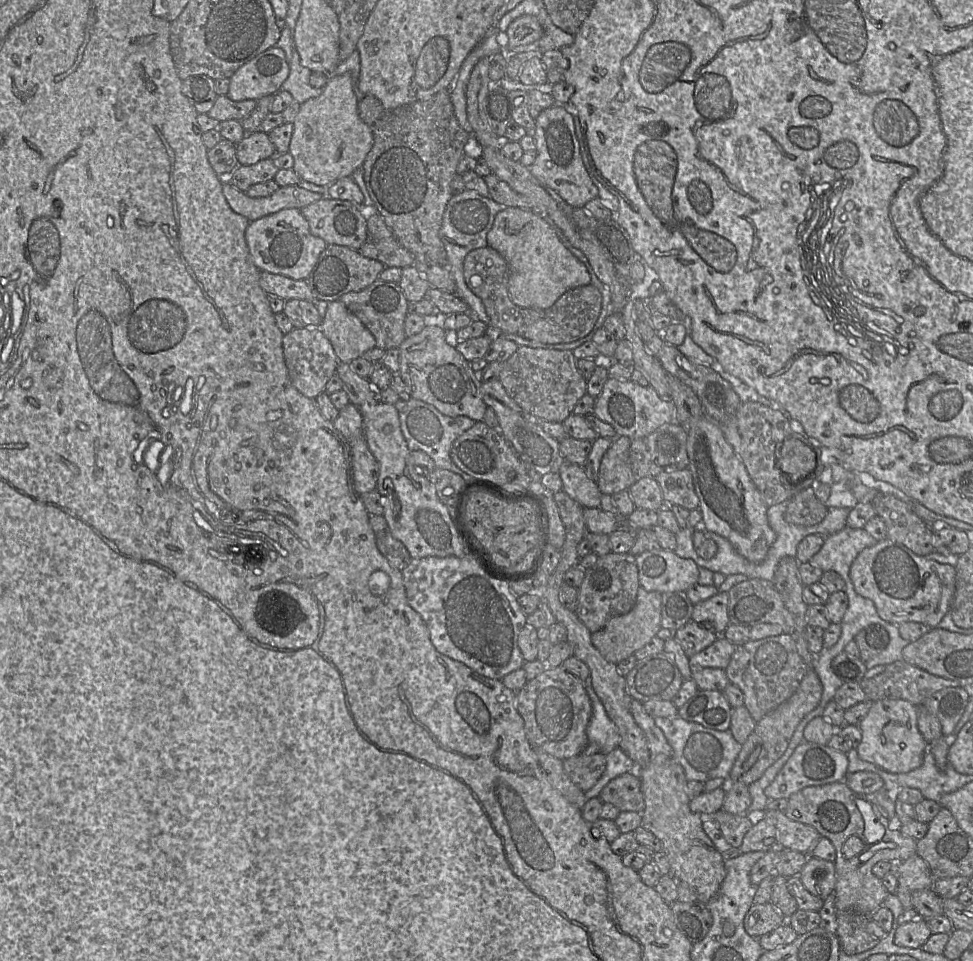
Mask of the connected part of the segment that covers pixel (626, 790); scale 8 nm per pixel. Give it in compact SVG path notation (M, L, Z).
M638 770L621 774L610 780L601 790L599 798L602 802L615 806L621 812L634 811L642 813L645 801Z

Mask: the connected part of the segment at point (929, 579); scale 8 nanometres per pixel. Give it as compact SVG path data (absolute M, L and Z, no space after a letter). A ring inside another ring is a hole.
M883 539L865 548L850 566L849 577L857 594L875 604L878 615L884 621L899 625L918 622L934 628L949 611L955 591L955 567L917 555L901 543Z

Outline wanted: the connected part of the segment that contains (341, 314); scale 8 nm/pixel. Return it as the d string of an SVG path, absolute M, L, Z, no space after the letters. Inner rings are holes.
M340 300L328 303L320 330L330 340L340 362L347 364L377 346L369 329Z

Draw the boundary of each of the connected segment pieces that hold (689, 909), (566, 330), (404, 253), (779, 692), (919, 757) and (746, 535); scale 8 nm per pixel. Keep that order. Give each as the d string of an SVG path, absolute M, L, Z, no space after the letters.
M677 900L672 902L670 907L678 928L692 944L701 941L707 935L713 922L707 904L699 901L684 903Z
M490 246L470 251L463 262L465 282L470 290L478 296L490 318L489 327L505 334L513 334L528 340L547 344L569 343L587 336L595 326L601 310L602 295L594 285L580 286L565 292L551 307L545 309L522 308L514 304L509 296L509 266L505 258Z
M380 214L367 219L367 238L357 251L385 266L400 268L413 265L416 258L399 243Z
M781 634L738 645L724 670L729 682L743 692L743 705L758 722L795 693L808 666L798 654L792 636Z
M902 699L873 701L867 715L857 724L861 741L854 747L860 759L890 773L906 773L920 767L928 744L918 730L919 707Z
M704 414L687 428L687 469L691 472L699 499L702 526L727 539L734 549L751 562L764 560L776 534L767 520L768 506L752 482L744 464L724 436L722 427Z

